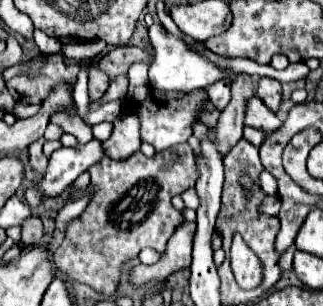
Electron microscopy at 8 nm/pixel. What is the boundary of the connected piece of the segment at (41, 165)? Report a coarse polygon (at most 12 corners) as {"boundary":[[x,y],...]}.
{"boundary":[[44,137],[28,147],[30,165],[36,173],[44,173],[48,159],[42,153]]}

